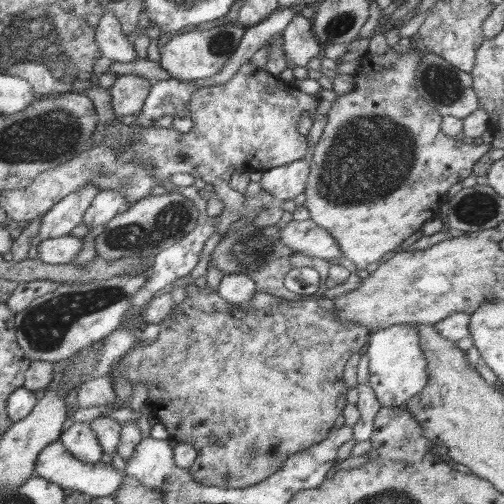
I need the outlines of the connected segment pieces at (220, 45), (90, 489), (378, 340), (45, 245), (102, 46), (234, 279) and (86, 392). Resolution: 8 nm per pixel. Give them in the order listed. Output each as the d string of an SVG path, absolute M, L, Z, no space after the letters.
M223 23L209 30L187 29L163 40L160 45L158 64L174 79L189 81L214 76L228 57L236 52L244 34L244 27L237 23Z
M60 439L48 445L36 460L36 468L34 472L40 477L58 484L64 488L70 488L72 491L84 493L90 497L106 497L113 496L118 490L124 473L112 466L112 463L104 463L102 461L96 464L88 464L76 459L69 450L67 450Z
M414 323L392 325L373 331L363 349L370 359L368 380L383 407L404 407L412 396L422 392L428 384L428 361L419 344L418 325Z
M65 235L45 239L39 244L40 261L48 264L66 264L83 250L83 238Z
M104 10L104 14L100 16L95 29L95 41L102 56L112 62L126 63L139 59L134 48L134 35L130 39L129 34L121 29L116 16L108 10Z
M228 273L223 276L216 291L233 308L245 308L255 286L254 279L248 273Z
M96 376L90 378L80 385L76 407L90 408L92 406L108 406L108 404L116 404L120 402L113 389L113 382L111 376Z

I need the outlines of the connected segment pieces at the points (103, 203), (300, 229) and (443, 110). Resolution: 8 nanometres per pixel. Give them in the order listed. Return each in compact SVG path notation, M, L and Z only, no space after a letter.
M102 190L85 211L82 224L89 230L102 226L102 224L112 221L114 216L124 208L124 205L121 190Z
M311 219L282 223L279 236L287 248L302 254L328 261L336 257L343 259L334 238Z
M426 53L416 67L416 90L442 116L466 118L479 108L478 97L472 87L471 73L464 72L452 66L447 60L434 53Z

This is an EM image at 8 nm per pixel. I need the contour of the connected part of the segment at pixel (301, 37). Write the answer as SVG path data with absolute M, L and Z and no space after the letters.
M299 11L283 30L286 58L296 66L305 66L311 58L322 56L323 47L313 32L313 23Z

